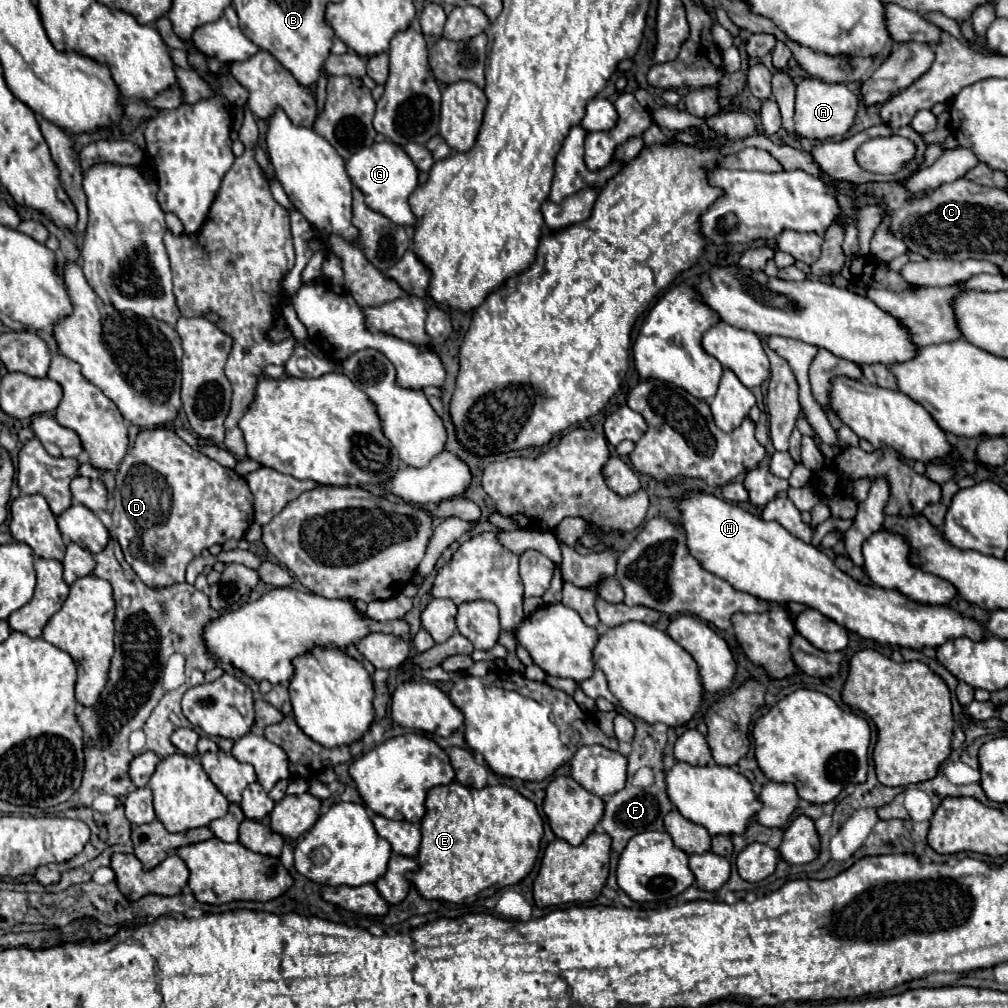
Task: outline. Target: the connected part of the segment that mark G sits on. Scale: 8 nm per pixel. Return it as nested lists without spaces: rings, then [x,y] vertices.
[[[382,141],[372,143],[372,147],[362,147],[356,155],[346,159],[346,171],[352,183],[364,193],[364,201],[372,211],[382,213],[402,227],[416,223],[416,217],[408,205],[408,195],[418,187],[418,169],[400,145]]]

